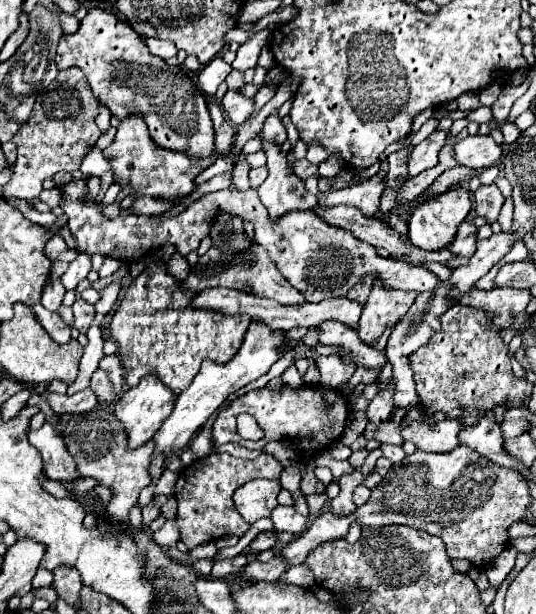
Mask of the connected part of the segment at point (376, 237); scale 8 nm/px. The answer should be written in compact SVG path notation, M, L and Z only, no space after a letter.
M317 204L317 206L313 208L313 212L315 212L319 218L323 218L327 224L333 224L333 226L337 226L337 228L349 230L349 232L353 232L355 238L359 238L359 240L363 240L363 242L375 246L375 248L385 248L385 250L389 250L389 254L391 254L393 258L399 258L399 260L409 260L409 262L413 262L413 264L419 264L419 262L423 262L423 260L431 260L431 262L441 262L441 264L445 264L449 258L455 256L455 254L451 254L449 250L443 250L443 252L423 252L421 248L413 248L413 244L411 244L411 242L403 242L403 240L399 238L399 234L397 234L391 226L383 224L379 218L369 218L369 216L361 214L361 212L359 212L357 208L353 208L353 206L333 206L333 208L325 208L325 206L319 206L319 204Z

